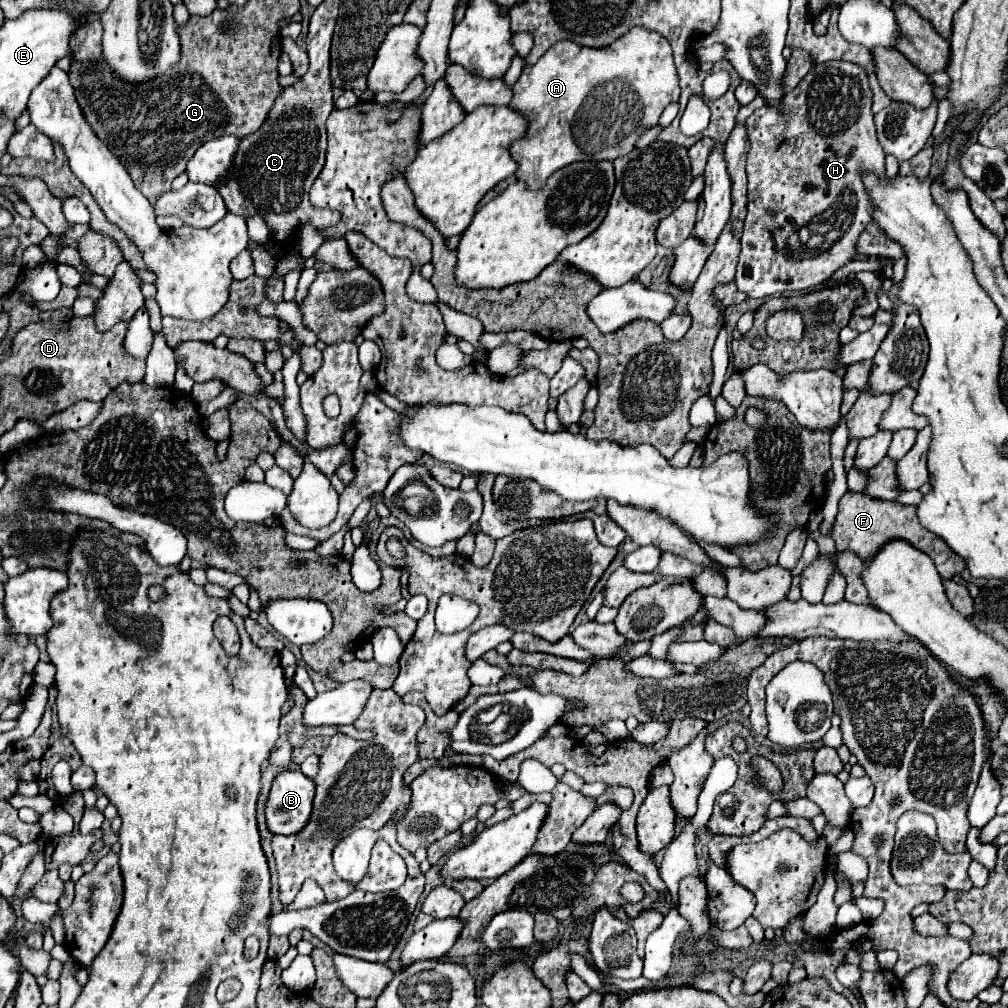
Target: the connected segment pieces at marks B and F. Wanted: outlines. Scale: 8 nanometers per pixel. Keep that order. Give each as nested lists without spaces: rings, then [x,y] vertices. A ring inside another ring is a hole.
[[[282,771],[270,789],[266,823],[272,833],[294,835],[302,831],[312,815],[316,785],[300,771]]]
[[[846,491],[838,503],[838,517],[836,517],[834,531],[832,531],[832,539],[836,541],[836,549],[838,551],[850,549],[858,557],[868,559],[876,553],[878,545],[882,547],[888,541],[888,537],[890,539],[902,537],[902,539],[910,541],[914,547],[918,547],[920,551],[928,553],[932,557],[932,561],[936,563],[936,569],[942,575],[942,579],[950,579],[952,575],[962,573],[966,567],[966,565],[962,565],[960,555],[956,555],[944,543],[944,539],[940,539],[938,535],[930,533],[926,527],[920,525],[914,505],[900,505],[898,501],[884,501],[884,499],[874,499],[866,493]]]

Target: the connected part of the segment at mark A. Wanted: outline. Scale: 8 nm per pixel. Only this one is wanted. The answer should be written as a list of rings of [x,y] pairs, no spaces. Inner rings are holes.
[[[632,27],[612,45],[594,49],[582,47],[574,41],[560,41],[552,45],[536,65],[524,67],[520,79],[514,83],[512,103],[516,109],[530,115],[526,137],[512,143],[512,157],[518,161],[516,177],[530,189],[542,189],[546,179],[576,161],[614,161],[628,155],[636,141],[658,123],[664,107],[678,101],[678,73],[672,61],[672,47],[668,39],[646,27]]]

